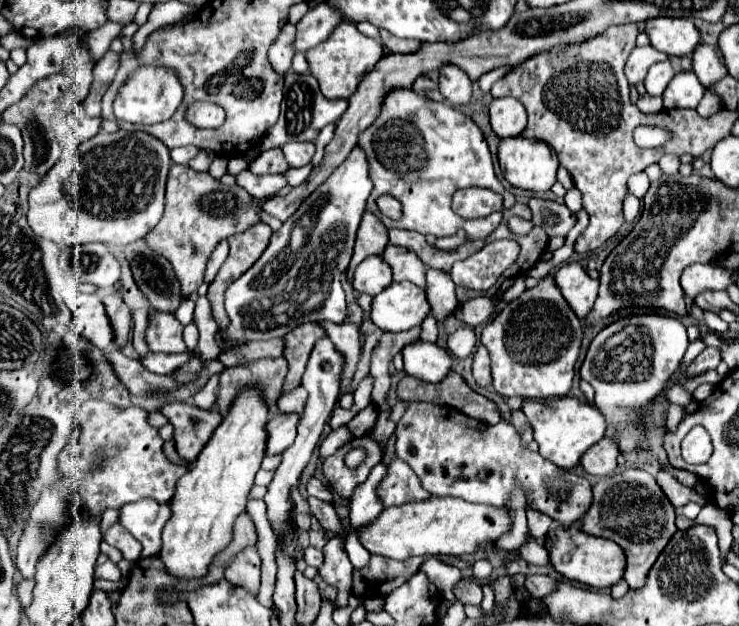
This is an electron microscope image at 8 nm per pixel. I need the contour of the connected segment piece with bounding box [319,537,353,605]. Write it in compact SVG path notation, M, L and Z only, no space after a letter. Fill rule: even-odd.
M333 537L329 539L329 543L323 547L325 553L325 563L319 569L321 577L337 587L337 603L345 605L351 593L351 573L353 573L353 565L347 557L347 551L343 549L343 539L341 537Z

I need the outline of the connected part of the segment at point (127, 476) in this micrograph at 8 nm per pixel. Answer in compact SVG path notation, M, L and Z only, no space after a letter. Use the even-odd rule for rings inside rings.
M91 399L83 403L77 413L77 431L79 437L75 437L73 429L73 437L57 457L57 479L41 491L41 497L31 507L29 519L23 525L15 565L25 579L33 579L37 561L67 525L73 523L73 513L69 511L77 495L85 497L85 511L95 517L101 517L105 509L119 509L125 503L147 497L157 503L169 503L177 479L187 471L163 455L163 441L157 429L147 423L147 411L141 407L131 405L121 409L109 401Z

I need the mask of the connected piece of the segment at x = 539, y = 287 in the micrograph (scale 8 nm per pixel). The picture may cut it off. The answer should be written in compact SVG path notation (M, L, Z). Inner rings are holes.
M547 275L533 289L523 291L519 299L507 303L505 309L501 309L483 329L481 343L491 355L491 377L495 391L503 397L565 397L573 383L581 337L583 323L571 311L553 275Z

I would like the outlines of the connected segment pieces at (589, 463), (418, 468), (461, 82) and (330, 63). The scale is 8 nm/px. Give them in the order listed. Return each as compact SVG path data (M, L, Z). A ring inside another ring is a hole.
M601 439L583 453L581 467L585 469L585 473L595 477L611 475L617 469L617 455L617 445L611 439Z
M403 401L405 413L395 429L395 453L401 461L405 461L415 475L419 477L423 489L433 495L451 495L471 503L487 503L487 505L511 505L509 493L513 489L513 481L519 481L525 489L527 505L539 509L541 513L549 515L555 523L563 527L571 527L573 523L581 521L587 509L591 507L593 493L591 485L585 477L569 473L555 463L543 459L539 453L531 453L529 449L521 447L521 437L515 427L507 421L499 421L497 425L485 425L473 417L467 417L461 411L451 407L441 407L427 401Z
M457 67L441 69L439 91L441 91L445 103L449 103L453 107L467 105L471 99L471 79L467 77L467 73L463 73Z
M343 21L335 27L335 33L331 33L331 37L327 41L323 41L323 45L309 49L305 53L305 57L307 57L307 63L309 63L309 71L319 81L321 93L327 99L349 99L355 93L361 79L383 57L383 47L381 47L379 41L361 35L351 21Z

